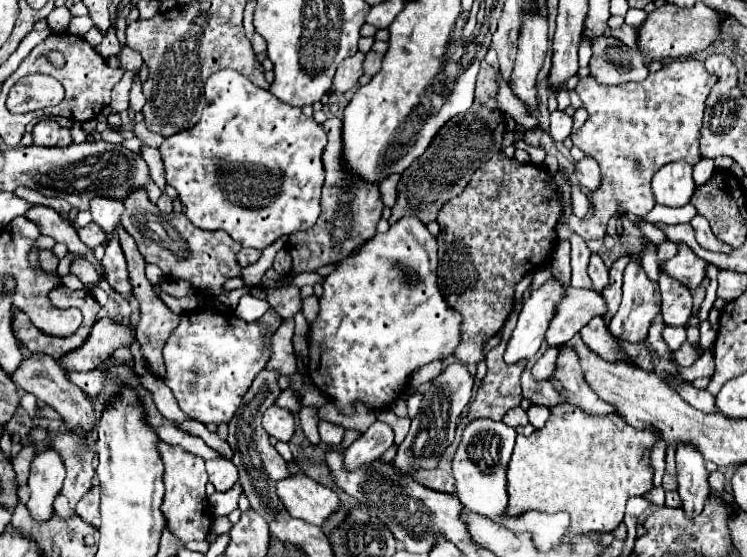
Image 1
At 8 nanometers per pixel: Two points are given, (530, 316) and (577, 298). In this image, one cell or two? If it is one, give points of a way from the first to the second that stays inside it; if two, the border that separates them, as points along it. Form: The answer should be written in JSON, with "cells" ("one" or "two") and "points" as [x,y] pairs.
{"cells":"two","points":[[544,339],[546,328],[550,318],[554,315],[555,307],[565,297],[564,289]]}

